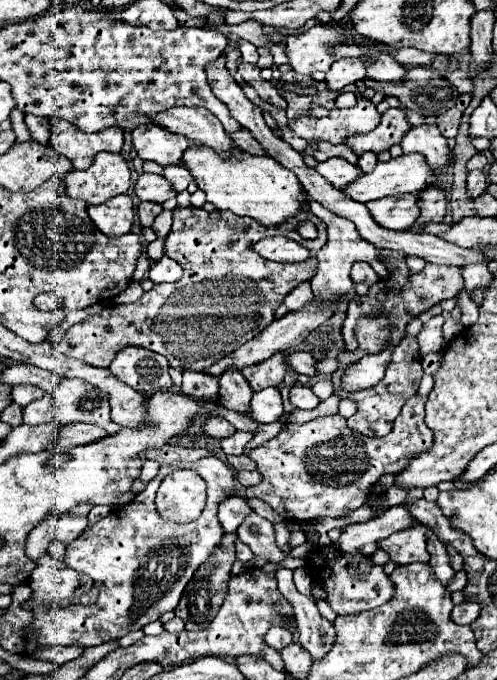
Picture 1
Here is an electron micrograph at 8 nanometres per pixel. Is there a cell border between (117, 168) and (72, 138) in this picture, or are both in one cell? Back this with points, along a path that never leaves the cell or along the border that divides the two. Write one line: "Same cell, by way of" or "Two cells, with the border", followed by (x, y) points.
Two cells, with the border (73, 169), (88, 169), (92, 165), (92, 162), (94, 161), (96, 154), (99, 154), (100, 152), (106, 151), (120, 153)

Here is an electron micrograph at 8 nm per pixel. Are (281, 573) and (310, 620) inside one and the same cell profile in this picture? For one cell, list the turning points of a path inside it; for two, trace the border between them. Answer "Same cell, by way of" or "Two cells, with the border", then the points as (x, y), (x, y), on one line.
Same cell, by way of (300, 600), (311, 615)

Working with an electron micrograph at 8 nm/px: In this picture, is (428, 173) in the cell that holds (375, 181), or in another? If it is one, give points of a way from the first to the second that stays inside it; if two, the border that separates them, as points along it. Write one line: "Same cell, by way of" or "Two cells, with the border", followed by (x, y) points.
Same cell, by way of (402, 178)

